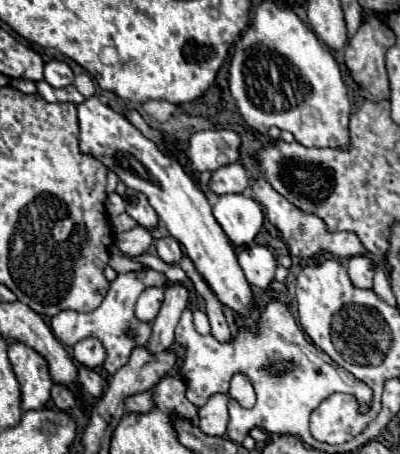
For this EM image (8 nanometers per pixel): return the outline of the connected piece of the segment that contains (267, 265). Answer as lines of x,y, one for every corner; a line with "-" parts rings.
250,244
238,254
240,268
246,274
246,280
252,286
258,288
268,288
268,284
274,280
274,270
276,270
276,258
266,246

